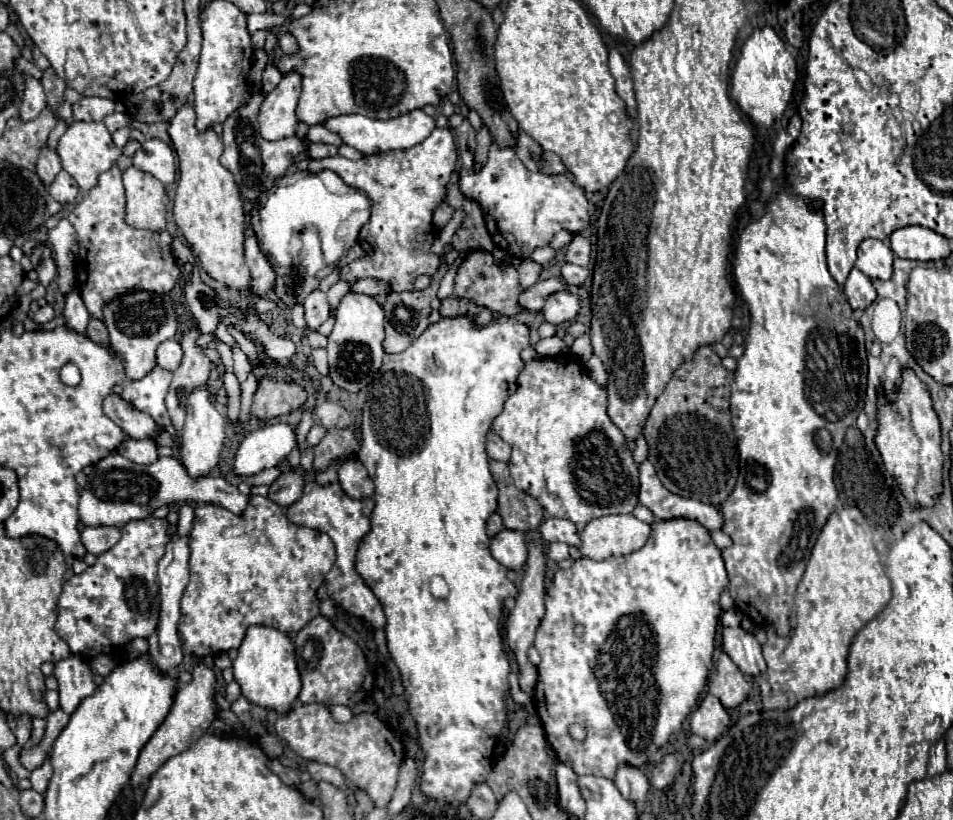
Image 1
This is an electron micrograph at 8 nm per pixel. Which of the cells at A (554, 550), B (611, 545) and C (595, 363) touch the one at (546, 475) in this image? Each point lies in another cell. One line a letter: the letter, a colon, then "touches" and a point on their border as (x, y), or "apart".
A: apart
B: touches (601, 516)
C: touches (592, 377)

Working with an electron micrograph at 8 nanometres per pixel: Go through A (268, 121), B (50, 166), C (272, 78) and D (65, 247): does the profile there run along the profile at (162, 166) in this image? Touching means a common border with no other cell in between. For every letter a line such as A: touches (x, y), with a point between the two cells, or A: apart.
A: apart
B: apart
C: apart
D: apart

